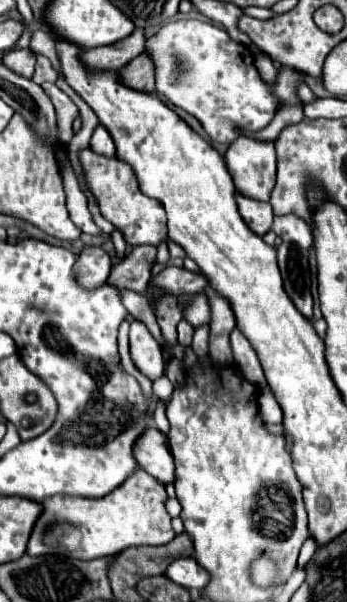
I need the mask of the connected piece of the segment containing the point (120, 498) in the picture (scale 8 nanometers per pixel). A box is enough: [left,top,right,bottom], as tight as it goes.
[27,467,175,559]

